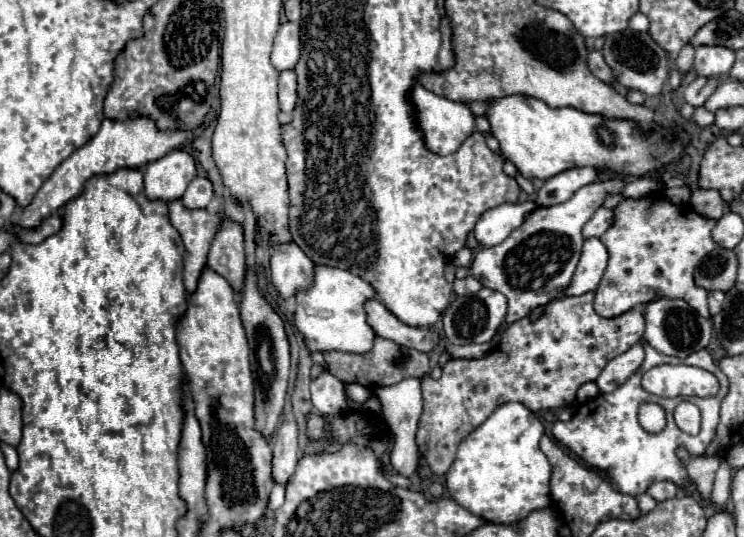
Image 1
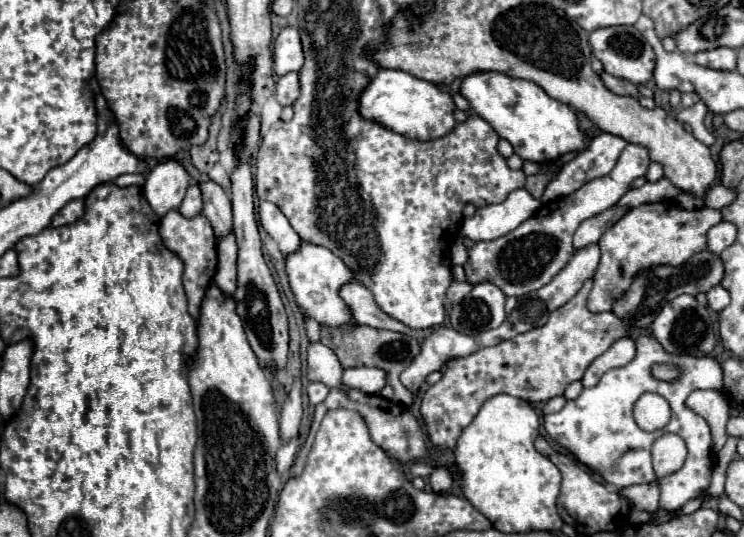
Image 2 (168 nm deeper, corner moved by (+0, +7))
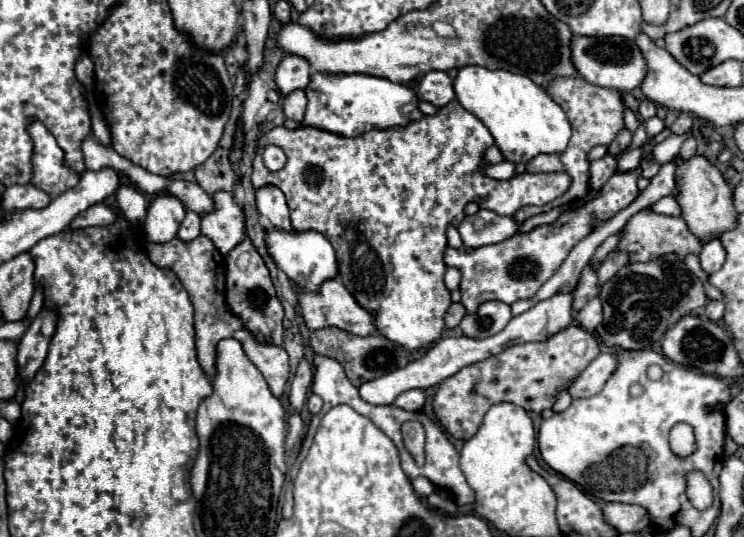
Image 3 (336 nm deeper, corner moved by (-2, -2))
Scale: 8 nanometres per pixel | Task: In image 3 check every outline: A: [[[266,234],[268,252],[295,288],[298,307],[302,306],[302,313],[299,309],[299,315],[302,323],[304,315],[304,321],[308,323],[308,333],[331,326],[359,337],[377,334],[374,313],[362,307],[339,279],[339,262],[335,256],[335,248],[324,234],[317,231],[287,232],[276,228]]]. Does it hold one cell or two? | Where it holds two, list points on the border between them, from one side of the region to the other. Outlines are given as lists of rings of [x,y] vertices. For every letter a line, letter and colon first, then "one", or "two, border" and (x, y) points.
A: two, border (338, 278), (326, 280), (318, 292), (304, 292), (295, 288)

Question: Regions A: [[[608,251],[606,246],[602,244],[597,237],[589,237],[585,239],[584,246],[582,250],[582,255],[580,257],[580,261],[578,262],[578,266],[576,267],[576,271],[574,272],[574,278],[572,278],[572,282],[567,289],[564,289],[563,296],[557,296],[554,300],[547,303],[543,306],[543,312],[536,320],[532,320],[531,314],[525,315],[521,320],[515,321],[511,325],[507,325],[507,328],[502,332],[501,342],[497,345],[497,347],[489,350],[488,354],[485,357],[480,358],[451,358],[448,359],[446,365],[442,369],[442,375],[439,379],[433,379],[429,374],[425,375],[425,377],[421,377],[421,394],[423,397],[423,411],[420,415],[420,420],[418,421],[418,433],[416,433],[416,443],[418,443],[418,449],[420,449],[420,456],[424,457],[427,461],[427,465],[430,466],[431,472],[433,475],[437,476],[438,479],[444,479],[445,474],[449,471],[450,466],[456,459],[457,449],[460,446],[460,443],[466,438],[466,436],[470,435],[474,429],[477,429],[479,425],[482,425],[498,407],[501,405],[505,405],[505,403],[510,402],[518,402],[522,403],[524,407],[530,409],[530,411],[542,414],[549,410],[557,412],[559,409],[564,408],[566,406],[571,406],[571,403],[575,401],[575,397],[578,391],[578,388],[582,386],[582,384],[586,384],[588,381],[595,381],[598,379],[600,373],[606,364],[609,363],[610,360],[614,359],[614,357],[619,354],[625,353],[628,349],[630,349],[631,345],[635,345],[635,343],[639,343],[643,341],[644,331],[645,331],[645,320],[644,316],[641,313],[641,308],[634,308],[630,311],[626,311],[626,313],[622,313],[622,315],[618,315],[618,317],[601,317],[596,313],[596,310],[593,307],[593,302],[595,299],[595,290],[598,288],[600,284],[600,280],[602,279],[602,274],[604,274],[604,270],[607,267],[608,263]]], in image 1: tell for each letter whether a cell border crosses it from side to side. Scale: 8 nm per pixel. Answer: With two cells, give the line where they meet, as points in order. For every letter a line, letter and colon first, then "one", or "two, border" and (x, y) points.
A: two, border (594, 291), (588, 290), (581, 294), (563, 295)

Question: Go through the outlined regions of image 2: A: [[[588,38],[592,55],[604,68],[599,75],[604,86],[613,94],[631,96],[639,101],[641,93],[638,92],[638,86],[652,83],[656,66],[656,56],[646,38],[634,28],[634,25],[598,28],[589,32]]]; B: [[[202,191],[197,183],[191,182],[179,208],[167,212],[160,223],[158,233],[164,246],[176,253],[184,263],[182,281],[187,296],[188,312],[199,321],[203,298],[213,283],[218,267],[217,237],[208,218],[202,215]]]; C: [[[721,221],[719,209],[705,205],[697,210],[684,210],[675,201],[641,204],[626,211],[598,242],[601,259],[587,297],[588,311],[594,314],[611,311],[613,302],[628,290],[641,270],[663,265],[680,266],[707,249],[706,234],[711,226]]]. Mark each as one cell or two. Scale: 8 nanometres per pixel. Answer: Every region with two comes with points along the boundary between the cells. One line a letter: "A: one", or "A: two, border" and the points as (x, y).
A: two, border (603, 71), (616, 77), (628, 79), (638, 85)
B: two, border (177, 208), (188, 218), (201, 213)
C: one

